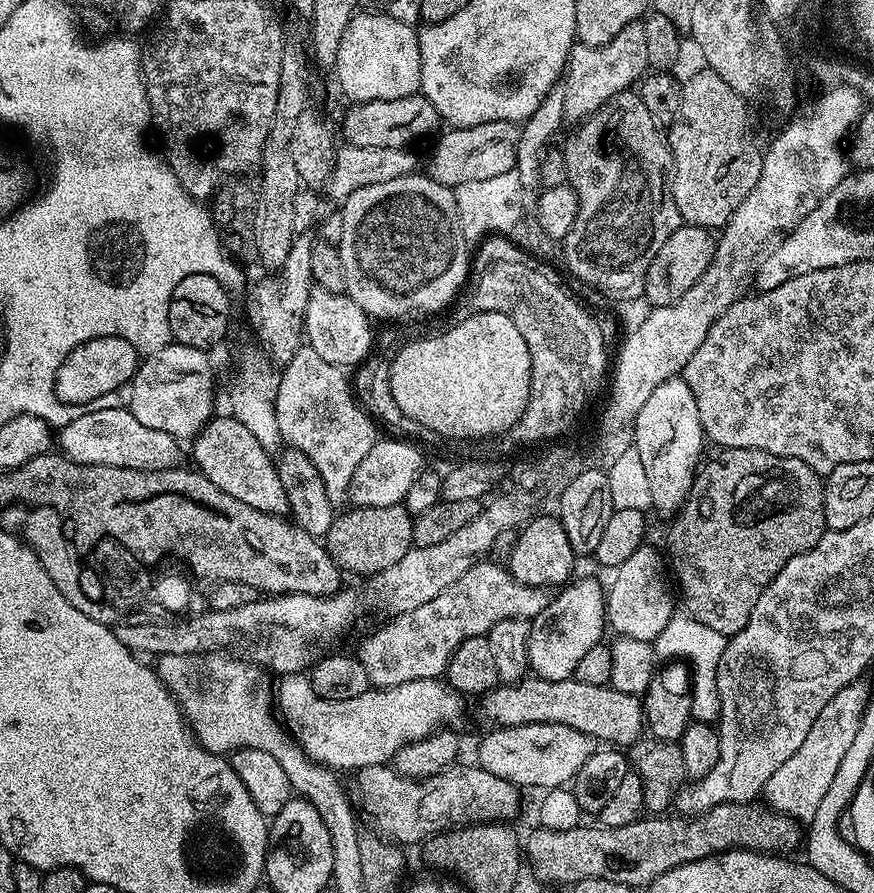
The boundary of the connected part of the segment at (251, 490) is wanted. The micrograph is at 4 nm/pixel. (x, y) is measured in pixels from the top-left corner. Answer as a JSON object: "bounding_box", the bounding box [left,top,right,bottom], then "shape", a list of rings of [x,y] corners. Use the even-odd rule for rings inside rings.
{"bounding_box":[191,416,289,516],"shape":[[[219,416],[209,420],[203,432],[191,441],[195,467],[206,479],[214,482],[218,490],[246,502],[246,506],[254,506],[254,510],[262,510],[266,514],[284,516],[289,511],[288,499],[273,457],[235,416]]]}

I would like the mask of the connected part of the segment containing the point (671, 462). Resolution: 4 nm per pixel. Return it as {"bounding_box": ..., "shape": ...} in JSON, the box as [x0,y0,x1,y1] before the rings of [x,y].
{"bounding_box":[631,376,706,514],"shape":[[[672,376],[658,386],[654,386],[654,392],[650,398],[646,398],[646,404],[642,410],[638,410],[636,423],[631,429],[634,439],[634,447],[642,458],[643,469],[646,470],[647,481],[650,482],[651,507],[660,512],[675,514],[679,512],[688,497],[688,491],[692,488],[692,480],[696,477],[698,465],[701,463],[700,450],[706,445],[704,427],[698,414],[698,402],[694,402],[694,394],[690,386],[680,376]]]}

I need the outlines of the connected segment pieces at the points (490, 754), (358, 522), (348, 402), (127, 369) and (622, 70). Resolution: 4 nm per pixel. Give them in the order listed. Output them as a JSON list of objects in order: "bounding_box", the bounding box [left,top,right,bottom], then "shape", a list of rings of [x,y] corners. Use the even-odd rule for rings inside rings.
[{"bounding_box":[479,724,594,790],"shape":[[[519,724],[509,728],[496,726],[488,731],[492,732],[486,733],[480,740],[479,767],[494,774],[494,778],[515,784],[520,790],[560,790],[571,785],[578,770],[582,770],[582,762],[586,762],[594,751],[593,737],[565,724]]]},{"bounding_box":[326,504,414,578],"shape":[[[403,504],[394,506],[366,506],[365,508],[349,507],[349,512],[344,512],[333,519],[326,537],[326,547],[330,558],[340,568],[341,573],[353,572],[356,576],[371,578],[382,570],[390,570],[394,562],[399,562],[402,554],[406,554],[414,546],[412,543],[413,516],[404,509]]]},{"bounding_box":[274,346,378,506],"shape":[[[301,346],[288,364],[283,365],[279,378],[274,414],[281,441],[289,449],[301,452],[314,465],[322,478],[330,502],[334,506],[340,506],[340,503],[345,503],[348,487],[354,478],[354,470],[358,470],[362,458],[366,458],[366,454],[370,454],[370,450],[376,445],[378,433],[375,426],[377,425],[354,395],[349,373],[318,358],[318,354],[314,354],[312,348]]]},{"bounding_box":[55,336,140,408],"shape":[[[117,336],[91,339],[90,342],[76,347],[63,360],[55,378],[55,392],[64,404],[84,408],[101,401],[98,399],[102,396],[131,383],[139,365],[140,355],[126,339]]]},{"bounding_box":[562,22,650,122],"shape":[[[635,22],[627,24],[610,42],[602,46],[586,46],[585,44],[573,43],[568,52],[568,66],[562,77],[564,86],[564,114],[569,121],[579,122],[587,118],[591,112],[597,110],[608,103],[610,98],[614,98],[620,92],[627,92],[649,71],[650,65],[646,58],[646,30],[643,23]]]}]

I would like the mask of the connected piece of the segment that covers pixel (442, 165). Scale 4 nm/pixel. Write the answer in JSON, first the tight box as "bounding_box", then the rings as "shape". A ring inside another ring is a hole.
{"bounding_box":[425,122,519,189],"shape":[[[486,122],[478,126],[447,129],[442,138],[437,142],[432,154],[428,158],[425,173],[432,181],[439,185],[446,185],[455,189],[458,185],[468,182],[478,182],[483,179],[496,178],[515,169],[516,146],[519,140],[519,127],[508,122]]]}

